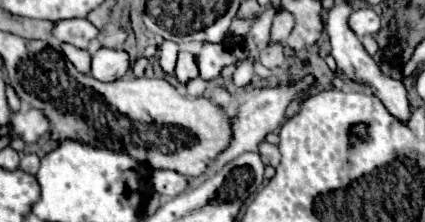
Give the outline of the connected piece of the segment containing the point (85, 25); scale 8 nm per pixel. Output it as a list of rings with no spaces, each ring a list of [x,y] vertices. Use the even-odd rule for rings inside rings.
[[[60,20],[54,26],[54,36],[60,42],[68,42],[80,50],[90,50],[96,40],[98,28],[88,20]]]

